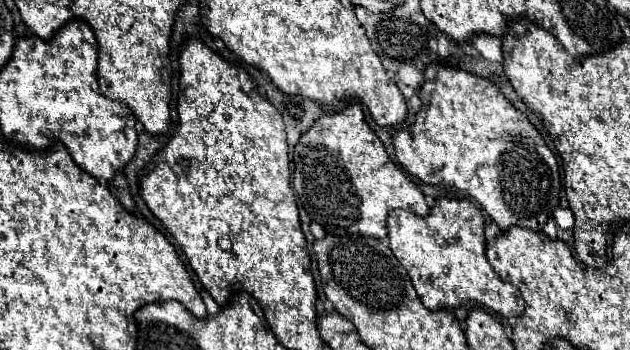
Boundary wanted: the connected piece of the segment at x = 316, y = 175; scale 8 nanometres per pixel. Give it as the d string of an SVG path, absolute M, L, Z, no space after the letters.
M358 103L316 119L296 143L292 163L292 187L298 205L330 235L360 233L384 239L388 237L386 217L390 209L410 209L424 217L430 211L418 185L386 155L382 141L364 121Z

